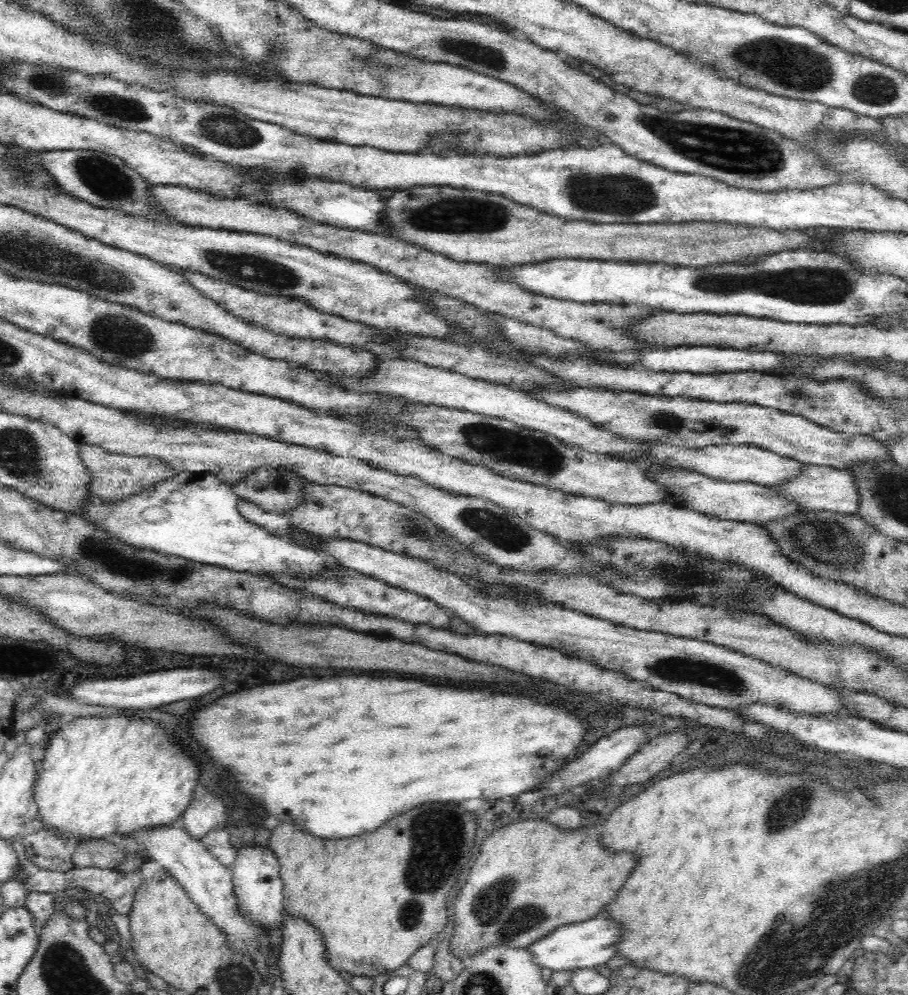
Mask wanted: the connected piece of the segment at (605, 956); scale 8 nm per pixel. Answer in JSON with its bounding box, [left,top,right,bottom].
[528,913,621,972]

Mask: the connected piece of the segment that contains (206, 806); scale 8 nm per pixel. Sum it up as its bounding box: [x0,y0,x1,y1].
[180,794,226,841]

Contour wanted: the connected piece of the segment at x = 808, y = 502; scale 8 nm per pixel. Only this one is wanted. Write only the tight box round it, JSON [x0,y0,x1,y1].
[774,465,859,514]

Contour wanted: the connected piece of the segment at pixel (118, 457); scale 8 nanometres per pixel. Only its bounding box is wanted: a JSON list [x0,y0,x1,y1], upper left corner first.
[79,445,175,503]

